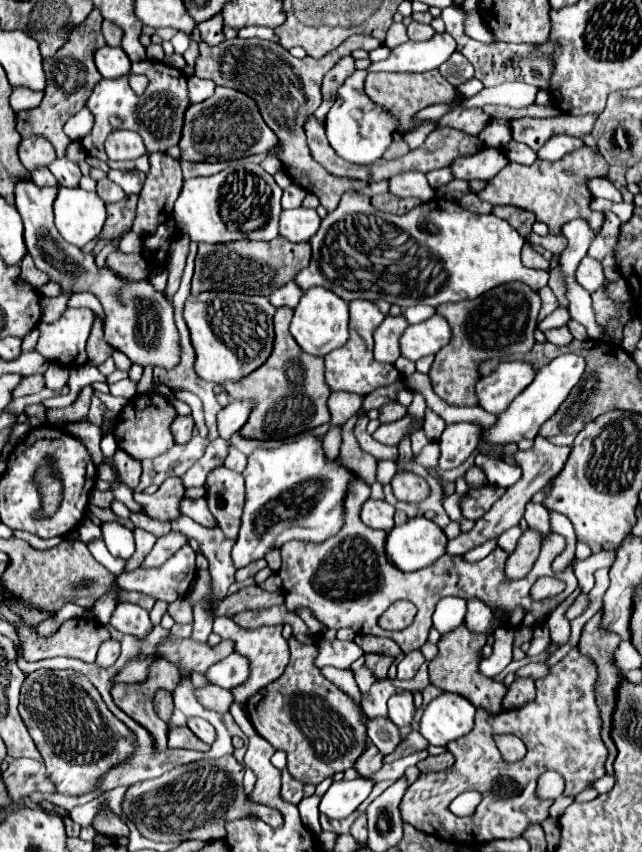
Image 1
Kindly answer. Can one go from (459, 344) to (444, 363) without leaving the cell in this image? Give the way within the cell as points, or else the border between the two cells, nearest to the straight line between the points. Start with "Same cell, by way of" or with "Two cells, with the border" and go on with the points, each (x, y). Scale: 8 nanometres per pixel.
Same cell, by way of (455, 354)

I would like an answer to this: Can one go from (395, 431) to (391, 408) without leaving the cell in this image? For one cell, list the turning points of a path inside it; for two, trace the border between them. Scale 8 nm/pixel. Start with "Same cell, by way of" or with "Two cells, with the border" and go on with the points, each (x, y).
Two cells, with the border (382, 424), (393, 423), (394, 421), (398, 421), (398, 419), (401, 419), (402, 417), (404, 417), (404, 415), (407, 414)

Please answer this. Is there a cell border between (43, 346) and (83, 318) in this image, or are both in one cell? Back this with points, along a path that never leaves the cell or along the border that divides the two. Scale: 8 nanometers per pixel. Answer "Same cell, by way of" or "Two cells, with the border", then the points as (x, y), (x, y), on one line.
Same cell, by way of (63, 337)

